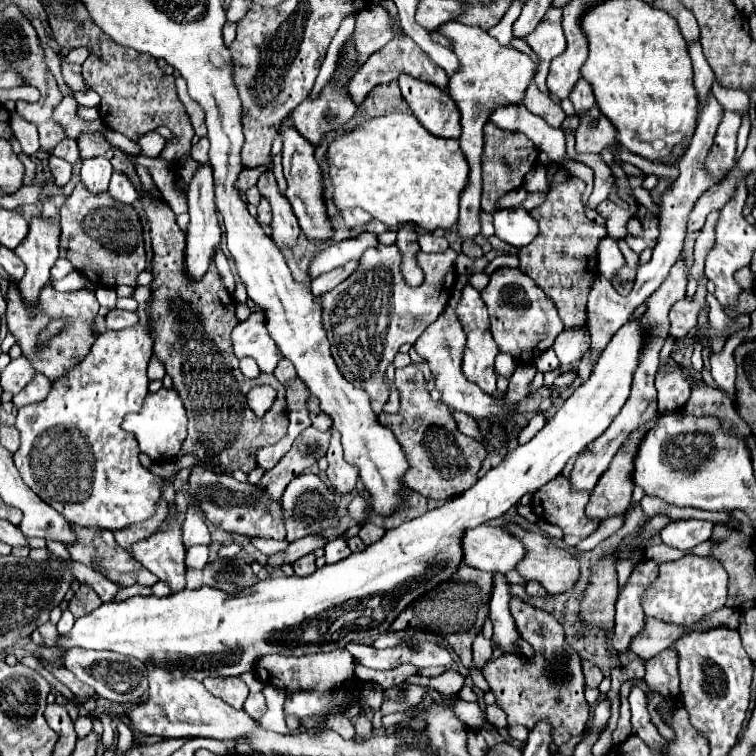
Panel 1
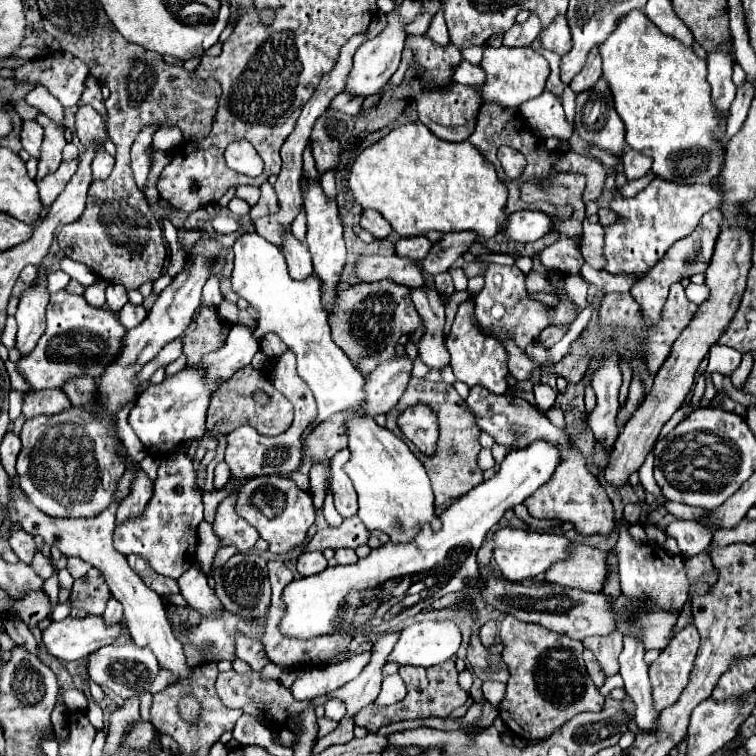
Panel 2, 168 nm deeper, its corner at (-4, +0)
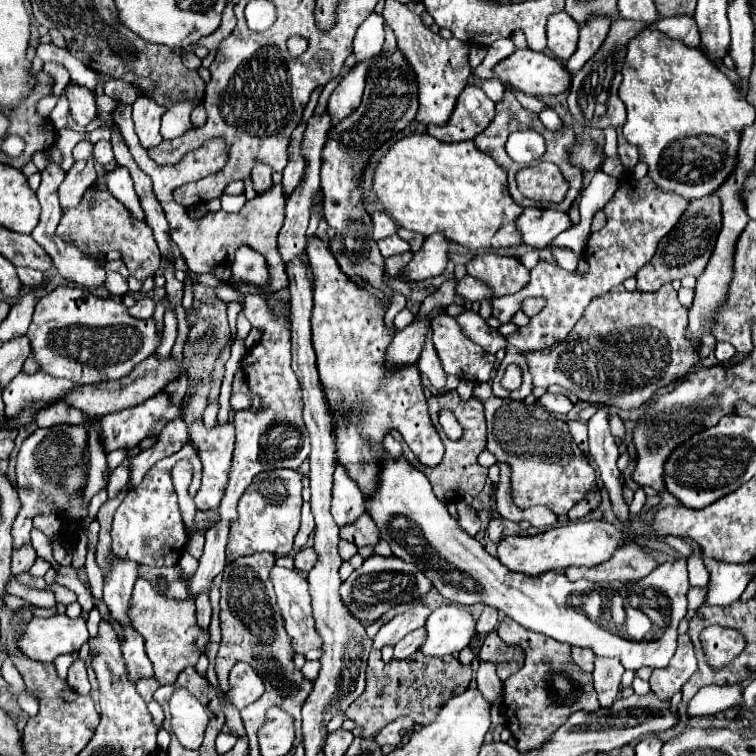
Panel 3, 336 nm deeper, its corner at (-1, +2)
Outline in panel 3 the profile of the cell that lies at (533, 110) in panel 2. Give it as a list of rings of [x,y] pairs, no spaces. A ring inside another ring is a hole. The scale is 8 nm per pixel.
[[[515,93],[515,97],[519,99],[519,103],[521,103],[527,111],[531,111],[531,113],[535,113],[535,115],[539,115],[543,109],[547,109],[547,105],[545,105],[541,99],[537,99],[537,97],[527,97],[527,95],[523,95],[523,93]]]

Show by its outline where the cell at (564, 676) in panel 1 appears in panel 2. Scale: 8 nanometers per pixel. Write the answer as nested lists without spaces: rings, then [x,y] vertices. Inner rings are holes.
[[[506,615],[500,625],[504,643],[502,657],[508,663],[510,679],[506,697],[500,703],[500,719],[520,739],[534,741],[562,727],[570,717],[584,711],[600,711],[604,697],[592,683],[582,661],[582,643],[566,635],[556,635],[540,625],[530,625]]]

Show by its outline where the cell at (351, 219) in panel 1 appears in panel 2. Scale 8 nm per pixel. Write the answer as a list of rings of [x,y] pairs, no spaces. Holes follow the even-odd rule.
[[[368,209],[362,213],[362,219],[360,219],[360,227],[366,229],[368,233],[374,235],[374,239],[386,239],[390,233],[392,233],[392,227],[390,223],[374,209]]]

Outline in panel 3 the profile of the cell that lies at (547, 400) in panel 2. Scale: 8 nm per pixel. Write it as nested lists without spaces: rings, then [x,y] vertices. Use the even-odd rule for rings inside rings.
[[[545,393],[545,395],[541,395],[539,403],[541,403],[541,407],[545,407],[547,411],[557,413],[557,415],[567,415],[567,413],[573,409],[573,403],[571,403],[565,395]]]

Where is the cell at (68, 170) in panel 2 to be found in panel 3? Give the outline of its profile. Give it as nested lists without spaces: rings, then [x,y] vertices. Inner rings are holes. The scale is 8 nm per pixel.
[[[81,141],[75,145],[73,149],[73,161],[79,161],[79,159],[89,159],[93,157],[93,145],[89,141]]]

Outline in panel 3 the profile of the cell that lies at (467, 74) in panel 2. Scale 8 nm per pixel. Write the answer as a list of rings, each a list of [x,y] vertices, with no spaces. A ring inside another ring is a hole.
[[[471,75],[469,77],[469,85],[479,87],[491,101],[499,101],[503,97],[503,91],[505,91],[505,87],[501,85],[499,79],[481,79],[481,77]]]

